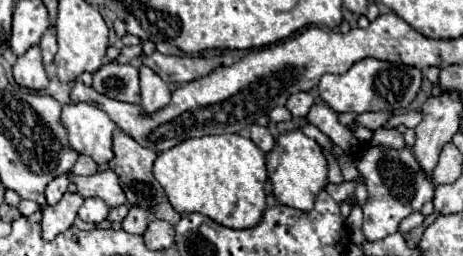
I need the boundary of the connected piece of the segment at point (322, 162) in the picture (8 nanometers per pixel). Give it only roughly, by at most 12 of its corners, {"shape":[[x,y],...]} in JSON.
{"shape":[[300,130],[266,154],[274,198],[310,210],[328,162]]}

